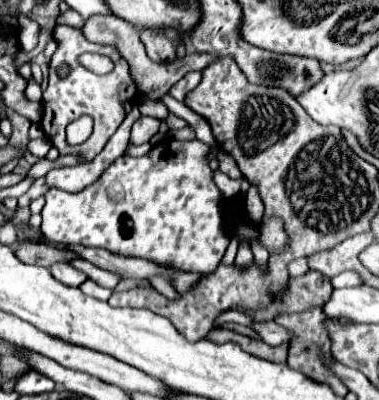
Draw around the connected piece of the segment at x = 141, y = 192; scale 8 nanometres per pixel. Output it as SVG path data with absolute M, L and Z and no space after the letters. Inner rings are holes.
M175 141L159 143L145 157L123 155L117 159L97 183L79 193L67 193L61 189L49 189L43 207L43 227L41 233L55 243L81 243L87 247L103 247L111 253L121 253L125 257L141 257L153 263L169 263L179 271L211 273L223 259L229 245L229 237L221 233L221 205L223 195L211 181L213 171L209 169L205 155L209 145L201 141Z

